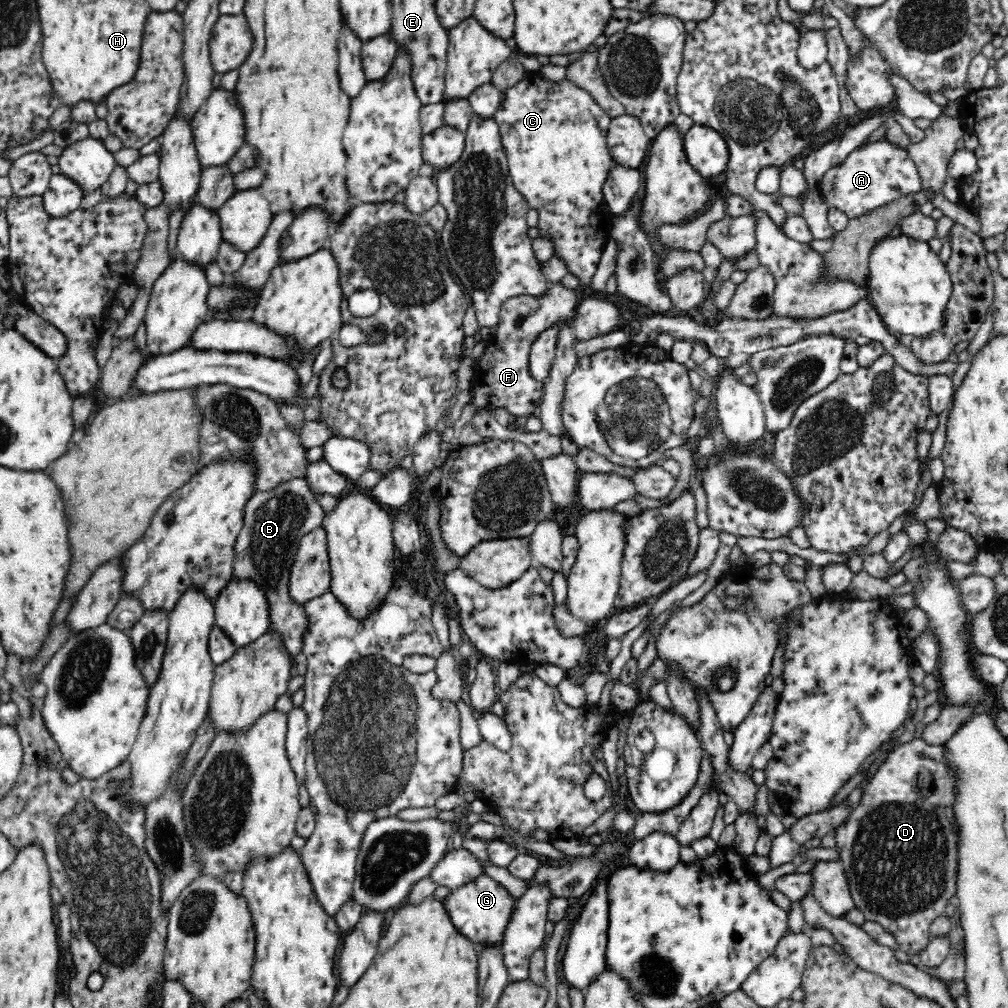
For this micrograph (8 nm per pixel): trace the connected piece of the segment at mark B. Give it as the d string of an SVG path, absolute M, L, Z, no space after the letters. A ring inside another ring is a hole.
M292 477L276 488L257 490L255 496L248 502L245 509L245 524L243 531L239 534L235 545L236 559L234 564L233 576L252 577L263 588L268 597L271 608L271 629L280 632L286 641L286 648L292 655L302 651L304 638L310 631L310 618L304 607L294 604L288 594L288 579L294 558L296 558L297 545L300 544L300 537L321 528L323 518L323 508L315 500L315 494L307 484L307 480L302 477Z

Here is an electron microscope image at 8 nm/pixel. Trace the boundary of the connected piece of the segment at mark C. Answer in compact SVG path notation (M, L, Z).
M526 72L524 78L522 78L518 84L505 90L505 94L506 96L504 96L501 107L496 114L493 114L493 116L498 123L502 143L504 149L507 151L508 167L510 167L510 175L512 175L514 186L522 193L522 195L524 195L530 208L534 208L538 212L539 222L537 227L539 228L539 236L542 238L550 238L554 244L554 254L560 255L562 259L568 261L570 273L574 274L579 280L578 287L588 287L588 289L591 289L591 283L593 282L593 277L597 271L597 264L600 260L603 244L607 241L607 238L611 236L613 219L611 212L605 205L602 192L602 187L610 167L616 165L615 160L610 155L607 144L607 130L611 121L611 116L594 100L591 93L585 91L583 88L578 87L576 84L566 79L562 82L551 82L547 77L543 77L537 72Z

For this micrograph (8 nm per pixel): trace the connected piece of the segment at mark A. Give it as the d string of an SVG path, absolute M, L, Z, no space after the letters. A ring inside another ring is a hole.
M886 138L854 150L844 162L830 168L820 180L820 192L826 202L854 218L886 204L900 195L921 190L921 178L906 149L894 146Z

